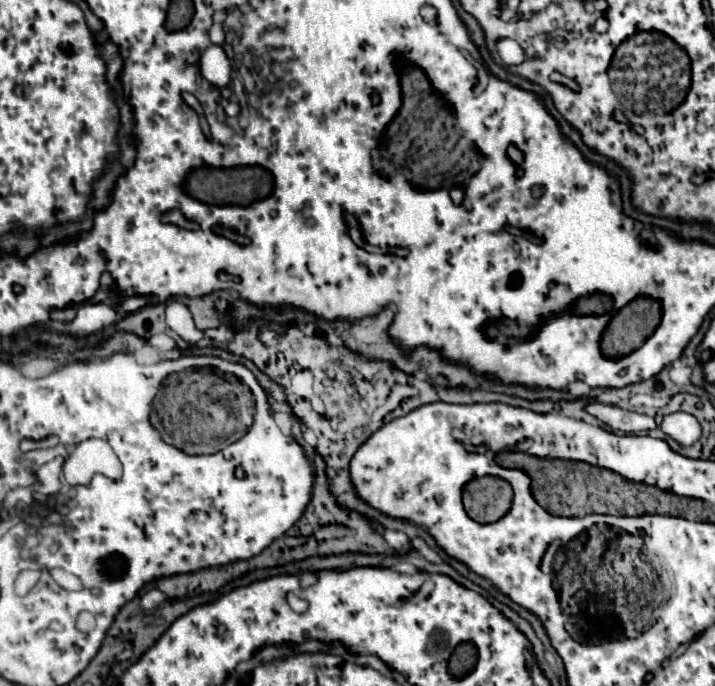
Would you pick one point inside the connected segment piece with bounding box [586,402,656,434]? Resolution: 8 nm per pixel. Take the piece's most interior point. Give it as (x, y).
(619, 420)

